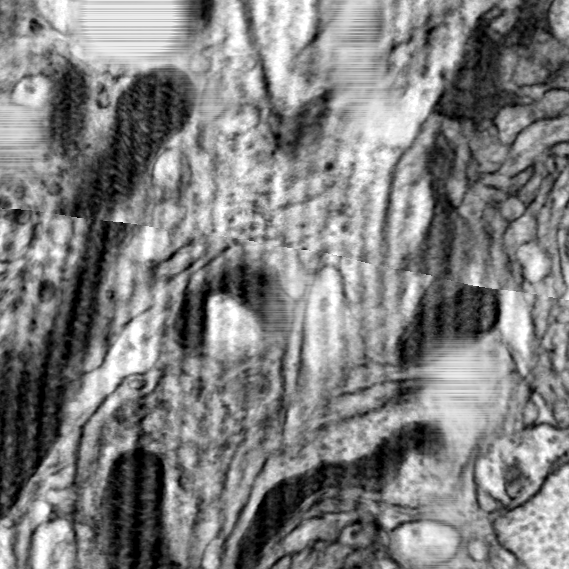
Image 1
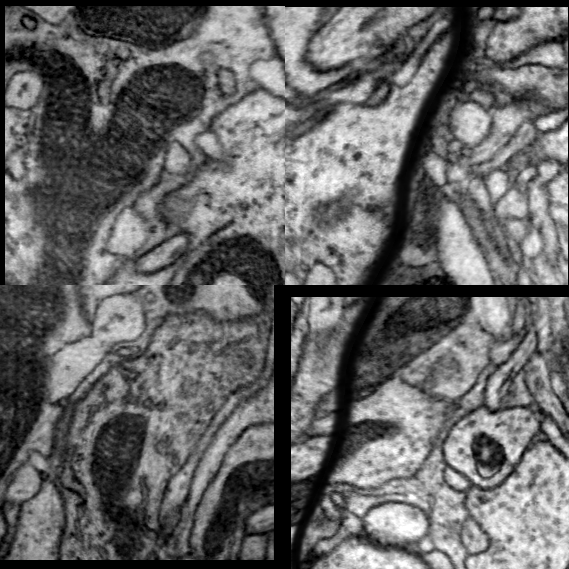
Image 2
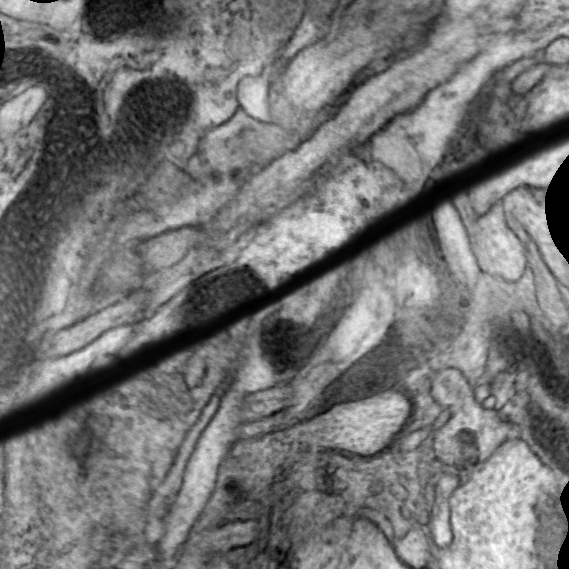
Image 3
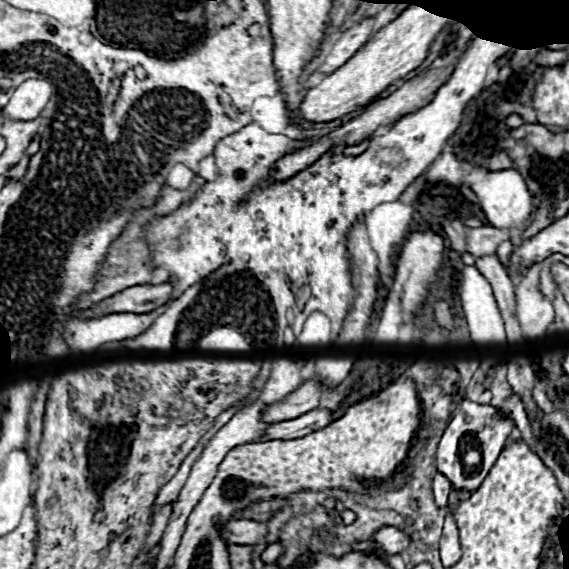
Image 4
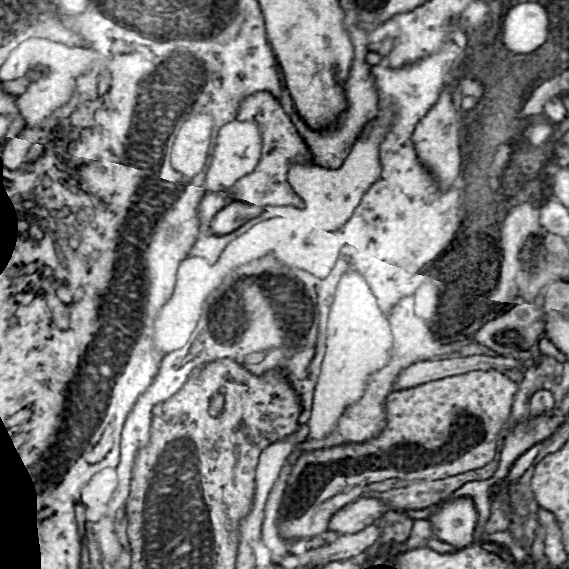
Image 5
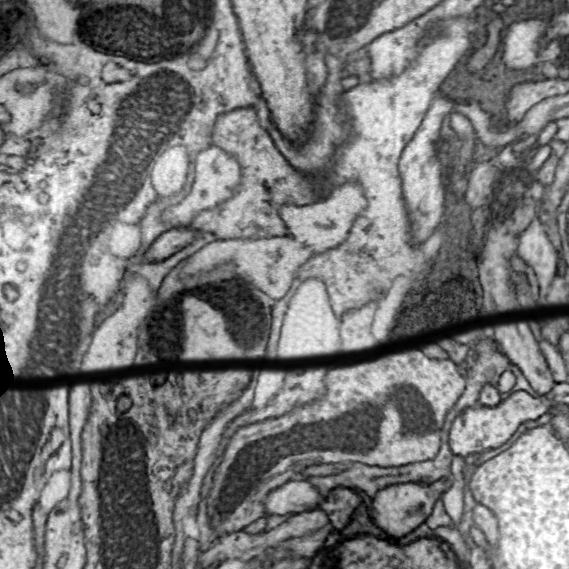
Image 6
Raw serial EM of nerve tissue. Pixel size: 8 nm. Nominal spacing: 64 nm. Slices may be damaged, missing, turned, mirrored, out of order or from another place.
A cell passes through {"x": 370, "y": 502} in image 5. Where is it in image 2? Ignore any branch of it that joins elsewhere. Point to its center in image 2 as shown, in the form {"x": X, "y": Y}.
{"x": 262, "y": 522}

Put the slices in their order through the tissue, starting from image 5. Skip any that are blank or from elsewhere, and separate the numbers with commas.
5, 6, 1, 2, 4, 3

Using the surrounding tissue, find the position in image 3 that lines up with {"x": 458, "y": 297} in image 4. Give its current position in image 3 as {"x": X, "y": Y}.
{"x": 434, "y": 233}

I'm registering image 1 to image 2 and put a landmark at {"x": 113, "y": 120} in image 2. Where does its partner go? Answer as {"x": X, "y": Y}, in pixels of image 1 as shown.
{"x": 113, "y": 121}

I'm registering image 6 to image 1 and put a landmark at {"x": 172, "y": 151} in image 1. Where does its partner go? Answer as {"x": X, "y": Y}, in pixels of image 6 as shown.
{"x": 173, "y": 150}

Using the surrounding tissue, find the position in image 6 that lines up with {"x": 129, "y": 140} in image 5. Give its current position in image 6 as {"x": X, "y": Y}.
{"x": 112, "y": 159}

